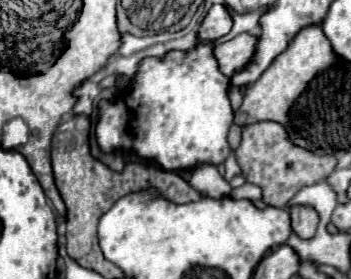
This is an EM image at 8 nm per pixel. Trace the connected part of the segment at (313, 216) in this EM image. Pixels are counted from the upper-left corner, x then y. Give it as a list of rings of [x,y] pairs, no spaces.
[[[291,206],[289,208],[293,230],[301,238],[311,238],[315,234],[315,228],[319,224],[319,214],[311,206]]]

